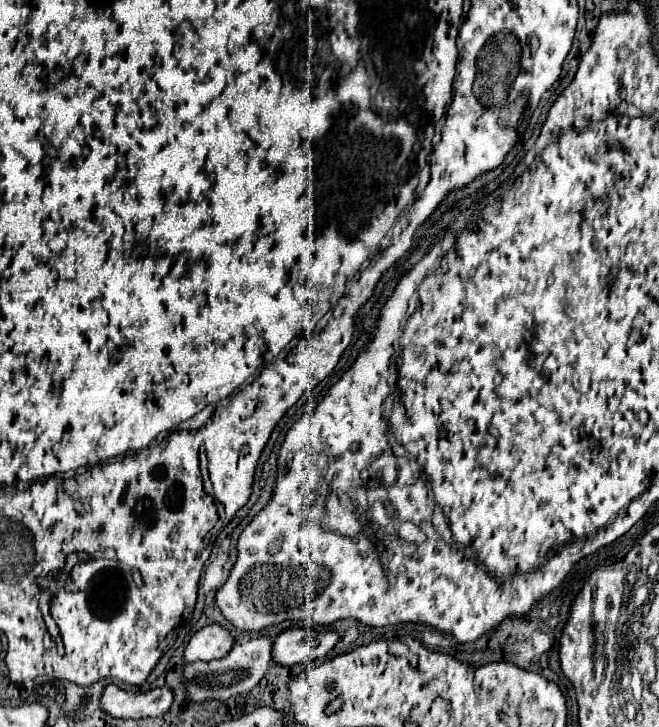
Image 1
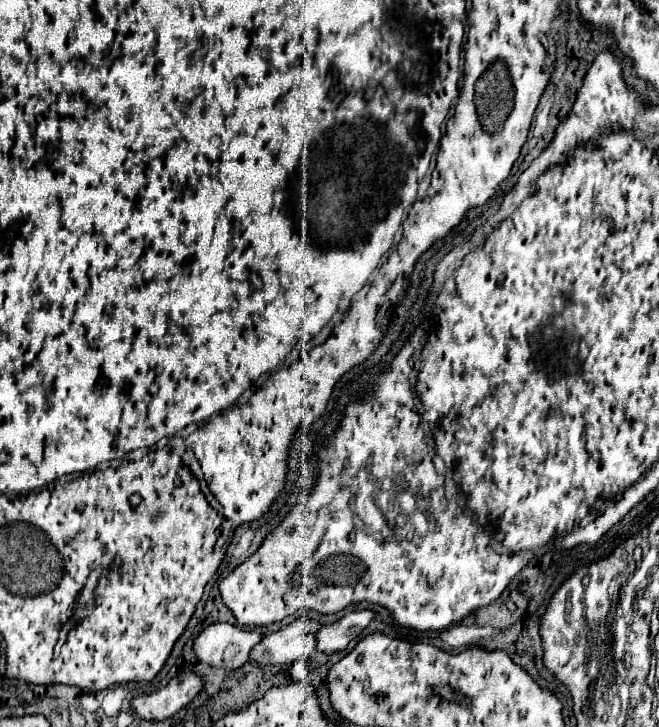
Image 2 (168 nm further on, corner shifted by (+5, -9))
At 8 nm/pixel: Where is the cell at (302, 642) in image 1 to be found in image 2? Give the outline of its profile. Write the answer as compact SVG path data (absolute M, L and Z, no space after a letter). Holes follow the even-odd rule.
M357 609L343 615L339 621L321 627L317 633L317 651L335 653L345 649L349 641L361 635L361 631L375 619L375 615L377 613L373 609Z

